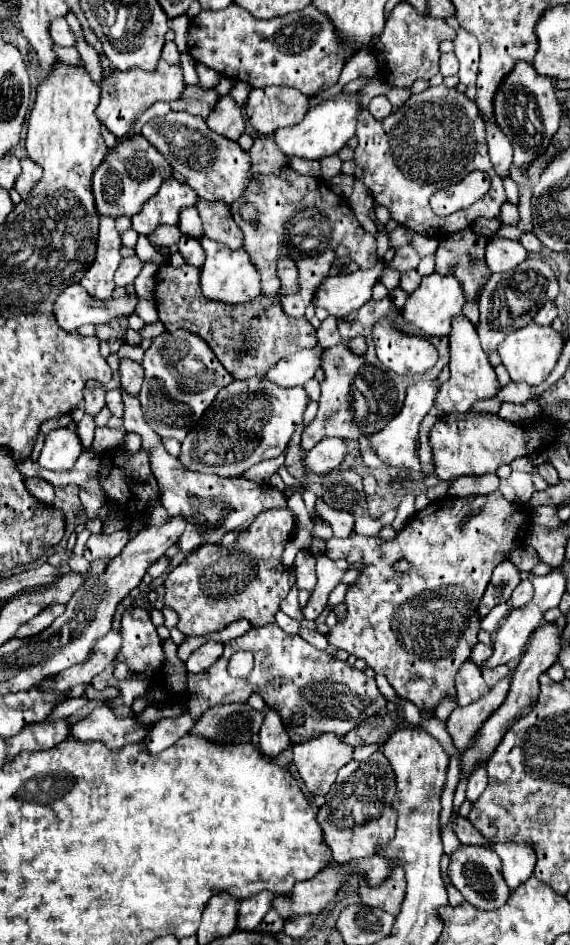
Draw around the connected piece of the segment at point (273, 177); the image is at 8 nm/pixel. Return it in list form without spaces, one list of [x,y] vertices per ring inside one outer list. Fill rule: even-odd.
[[[284,166],[280,174],[260,174],[258,180],[250,182],[246,192],[230,206],[232,218],[244,234],[244,250],[254,260],[258,272],[262,272],[262,292],[268,296],[280,296],[280,280],[276,276],[276,262],[284,252],[292,252],[294,244],[318,244],[318,252],[304,254],[300,258],[300,292],[294,296],[280,296],[282,310],[292,318],[302,318],[304,310],[314,298],[314,292],[328,276],[336,258],[356,260],[366,270],[380,262],[376,252],[376,238],[368,234],[356,220],[348,200],[338,196],[326,180],[314,176],[302,176],[290,166]],[[252,202],[260,212],[260,226],[252,228],[240,218],[240,206]]]

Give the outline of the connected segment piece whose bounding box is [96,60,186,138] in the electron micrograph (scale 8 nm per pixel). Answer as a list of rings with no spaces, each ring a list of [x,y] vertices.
[[[160,60],[154,72],[146,72],[138,68],[126,72],[110,70],[102,82],[102,98],[100,98],[100,106],[96,108],[96,116],[116,138],[122,138],[146,108],[150,108],[158,100],[164,102],[178,100],[184,94],[184,88],[186,82],[182,78],[182,68],[178,64],[168,64],[164,60]]]

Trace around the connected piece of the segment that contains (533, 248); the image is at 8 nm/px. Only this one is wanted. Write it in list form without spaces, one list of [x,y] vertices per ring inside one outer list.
[[[526,232],[520,236],[520,242],[524,244],[524,248],[532,254],[540,254],[542,252],[542,242],[532,234],[532,232]]]

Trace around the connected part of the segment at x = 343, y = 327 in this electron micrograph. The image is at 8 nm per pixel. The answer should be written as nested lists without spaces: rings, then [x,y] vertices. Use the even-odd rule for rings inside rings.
[[[388,298],[382,302],[368,300],[358,312],[352,312],[350,316],[338,320],[338,330],[340,330],[342,340],[352,340],[356,336],[362,336],[368,344],[366,354],[376,354],[374,344],[372,344],[372,324],[378,322],[380,316],[386,316],[390,312],[396,312],[396,308],[392,306]]]

